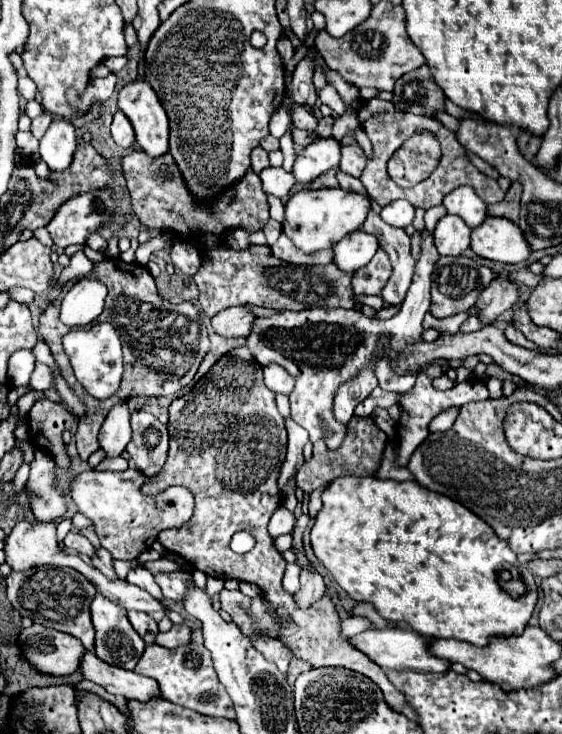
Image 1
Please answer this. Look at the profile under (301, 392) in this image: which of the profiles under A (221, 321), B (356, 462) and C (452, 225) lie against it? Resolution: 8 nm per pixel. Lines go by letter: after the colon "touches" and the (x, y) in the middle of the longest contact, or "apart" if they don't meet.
A: touches (250, 327)
B: touches (340, 445)
C: touches (435, 246)

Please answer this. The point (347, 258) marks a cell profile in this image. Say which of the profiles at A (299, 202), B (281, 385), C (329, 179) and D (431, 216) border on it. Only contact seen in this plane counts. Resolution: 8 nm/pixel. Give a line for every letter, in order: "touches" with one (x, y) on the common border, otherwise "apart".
A: touches (345, 235)
B: apart
C: apart
D: apart

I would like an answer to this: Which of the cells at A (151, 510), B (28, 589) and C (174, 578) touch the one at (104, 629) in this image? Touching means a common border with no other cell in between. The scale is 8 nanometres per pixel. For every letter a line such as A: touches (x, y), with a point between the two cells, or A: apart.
A: apart
B: touches (91, 620)
C: apart

